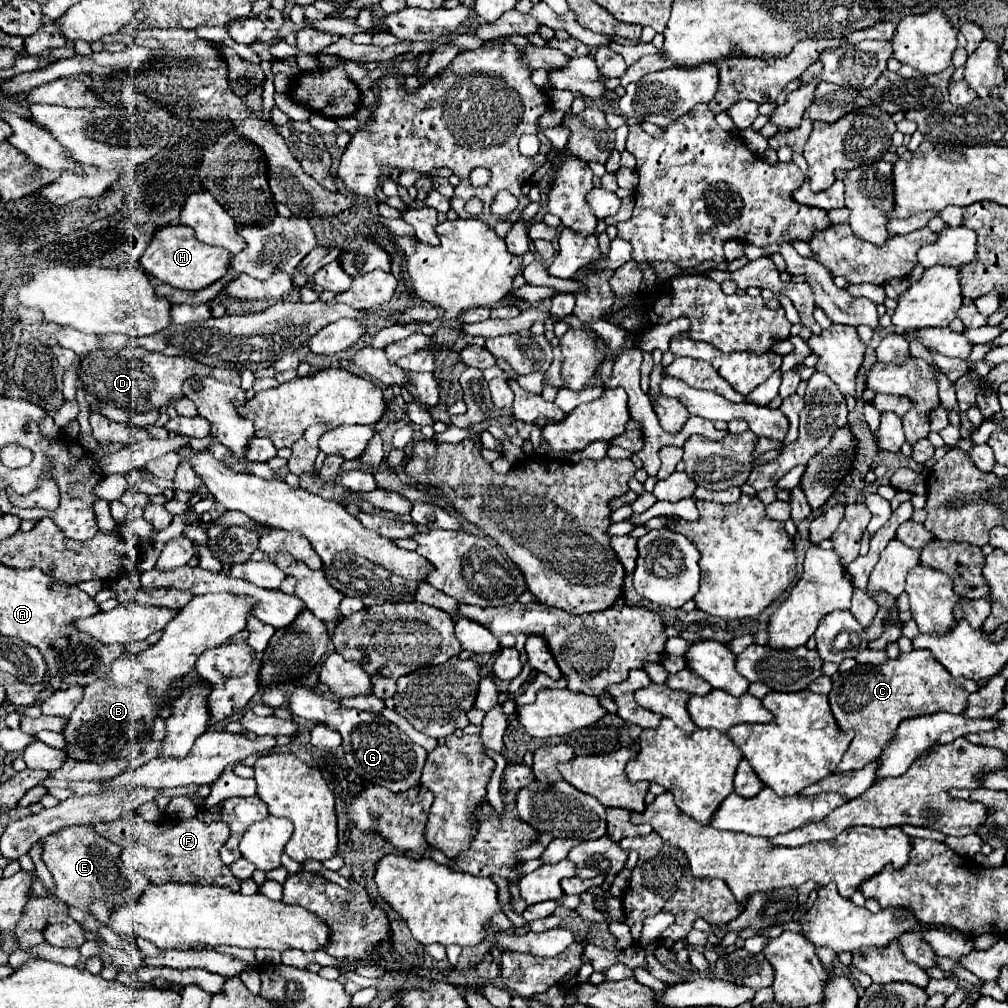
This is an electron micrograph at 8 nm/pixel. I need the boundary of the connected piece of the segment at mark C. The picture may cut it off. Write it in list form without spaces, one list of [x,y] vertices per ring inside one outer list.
[[[911,650],[907,654],[901,652],[899,658],[887,658],[879,666],[859,664],[855,670],[841,674],[837,680],[833,680],[829,704],[837,724],[841,724],[841,728],[853,728],[855,738],[849,752],[837,766],[837,772],[861,770],[869,762],[877,760],[889,740],[893,740],[899,722],[907,718],[935,712],[963,714],[967,708],[967,696],[977,688],[979,686],[975,682],[951,676],[927,650]]]

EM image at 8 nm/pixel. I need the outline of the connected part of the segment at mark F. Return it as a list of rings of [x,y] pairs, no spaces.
[[[129,812],[113,822],[99,822],[93,828],[99,836],[121,848],[121,860],[127,868],[141,872],[153,884],[217,884],[229,890],[239,890],[241,886],[219,858],[219,848],[229,840],[229,824],[223,820],[207,824],[195,816],[189,820],[145,822],[137,812]]]

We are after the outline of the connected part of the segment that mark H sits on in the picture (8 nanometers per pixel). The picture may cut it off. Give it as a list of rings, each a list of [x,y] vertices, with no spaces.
[[[183,224],[165,226],[153,234],[151,244],[141,256],[141,264],[153,278],[181,290],[203,290],[209,284],[221,280],[229,268],[229,252],[219,246],[207,246],[195,240],[193,230]]]

